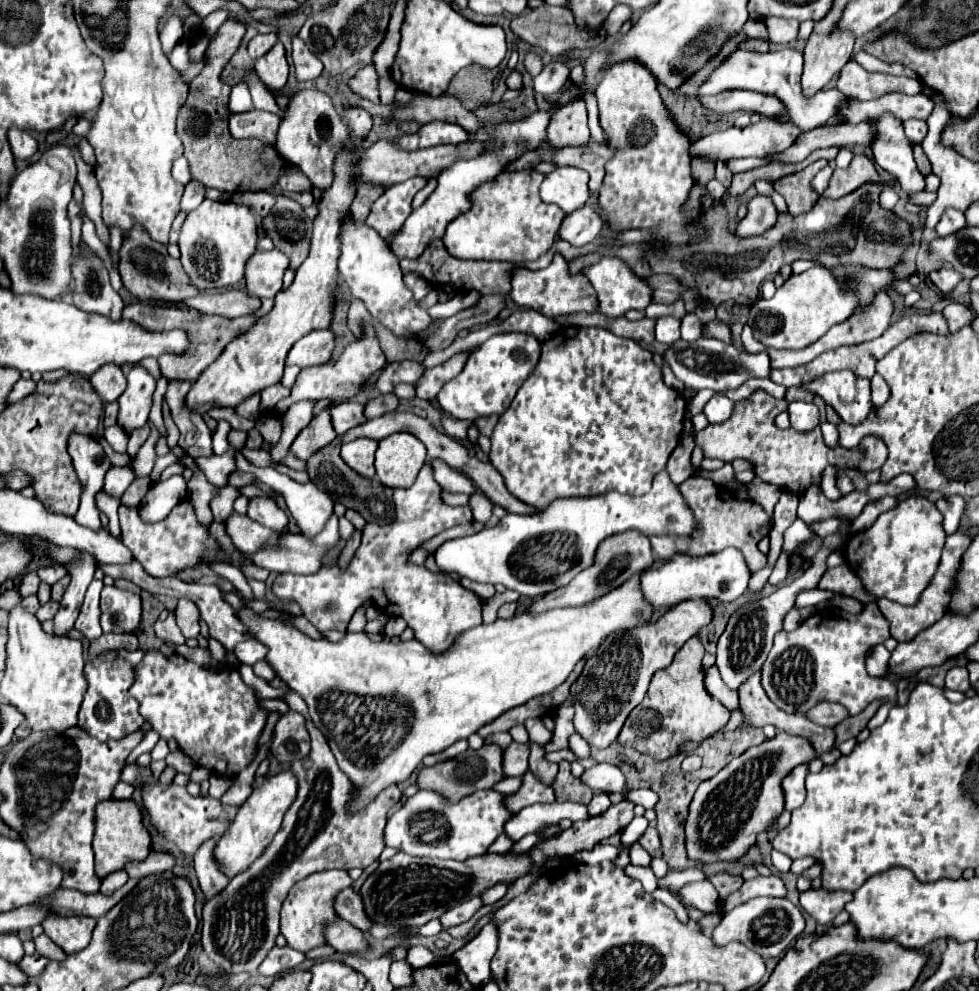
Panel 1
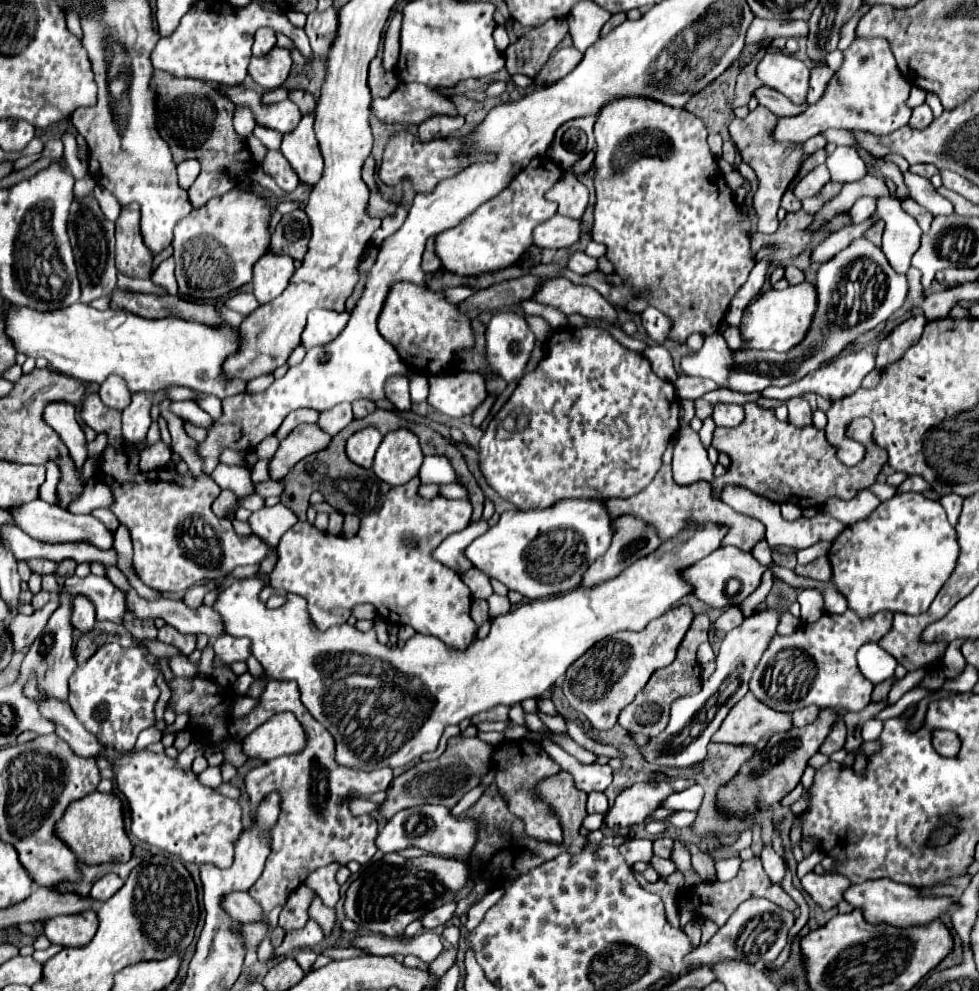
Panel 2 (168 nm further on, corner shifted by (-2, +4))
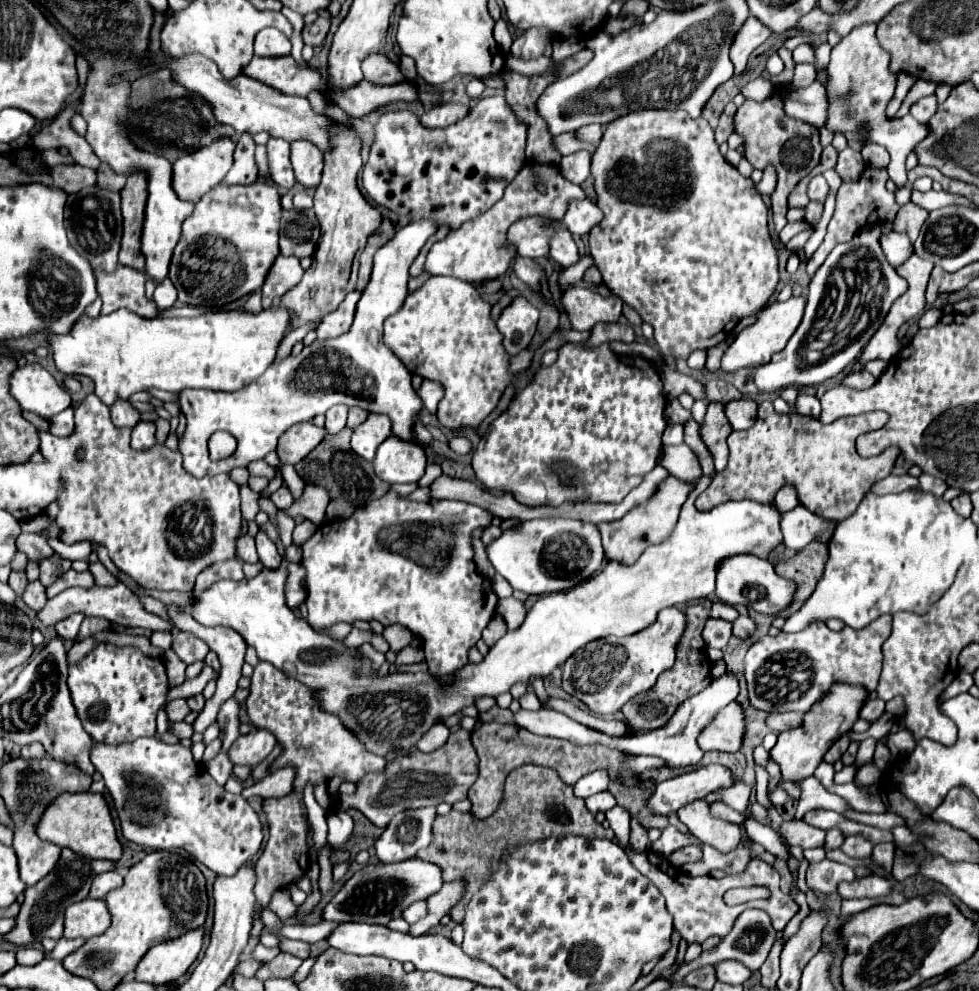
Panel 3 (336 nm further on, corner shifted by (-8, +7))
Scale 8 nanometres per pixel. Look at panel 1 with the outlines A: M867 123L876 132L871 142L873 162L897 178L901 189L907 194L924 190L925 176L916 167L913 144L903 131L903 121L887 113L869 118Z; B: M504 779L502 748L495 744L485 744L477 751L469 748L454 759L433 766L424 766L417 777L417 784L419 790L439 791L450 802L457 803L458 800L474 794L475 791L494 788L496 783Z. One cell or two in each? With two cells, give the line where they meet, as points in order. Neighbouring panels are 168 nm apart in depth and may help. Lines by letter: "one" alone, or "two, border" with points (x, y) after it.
A: one
B: one

